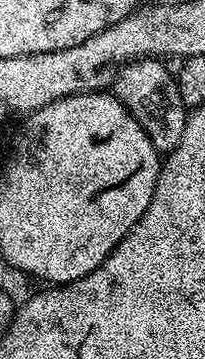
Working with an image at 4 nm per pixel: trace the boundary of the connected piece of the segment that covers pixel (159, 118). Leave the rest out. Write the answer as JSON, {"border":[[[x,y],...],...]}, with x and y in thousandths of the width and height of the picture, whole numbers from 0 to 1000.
{"border":[[[673,162],[620,173],[556,214],[546,259],[590,279],[615,306],[702,357],[776,432],[834,429],[898,379],[898,345],[917,326],[917,298],[888,284],[868,253],[868,220],[805,184],[805,170],[766,162]]]}

